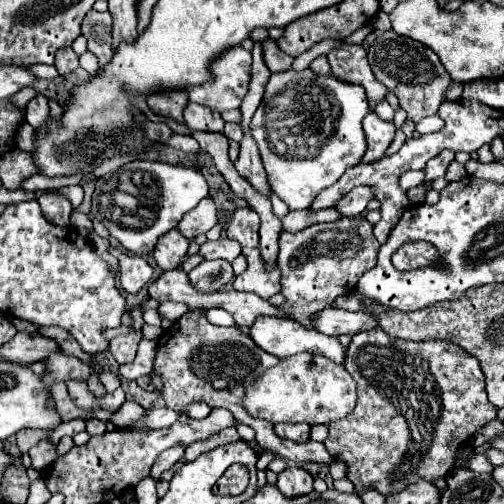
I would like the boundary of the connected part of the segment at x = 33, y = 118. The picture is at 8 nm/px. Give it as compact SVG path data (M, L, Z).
M37 94L29 104L27 104L27 122L35 130L45 130L49 122L49 104L43 94Z

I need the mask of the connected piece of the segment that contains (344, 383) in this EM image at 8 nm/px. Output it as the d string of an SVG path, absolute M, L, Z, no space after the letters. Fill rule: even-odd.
M295 354L281 360L277 366L265 370L261 376L255 378L253 384L245 388L245 396L241 406L247 410L249 416L261 418L267 422L307 422L315 424L331 424L335 420L345 418L357 400L357 384L353 382L351 374L321 358L319 354Z

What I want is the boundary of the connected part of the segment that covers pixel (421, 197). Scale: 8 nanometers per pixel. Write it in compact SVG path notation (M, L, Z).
M425 182L425 186L409 188L409 190L407 190L407 198L409 198L409 202L411 202L411 204L415 204L415 206L417 206L417 204L423 204L423 202L425 202L425 194L427 194L427 190L429 190L429 186L431 186L431 184L427 184L427 182Z

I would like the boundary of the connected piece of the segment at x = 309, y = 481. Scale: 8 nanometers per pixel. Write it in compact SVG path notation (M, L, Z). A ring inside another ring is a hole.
M285 468L277 476L277 488L285 498L297 498L313 492L313 478L303 468Z

